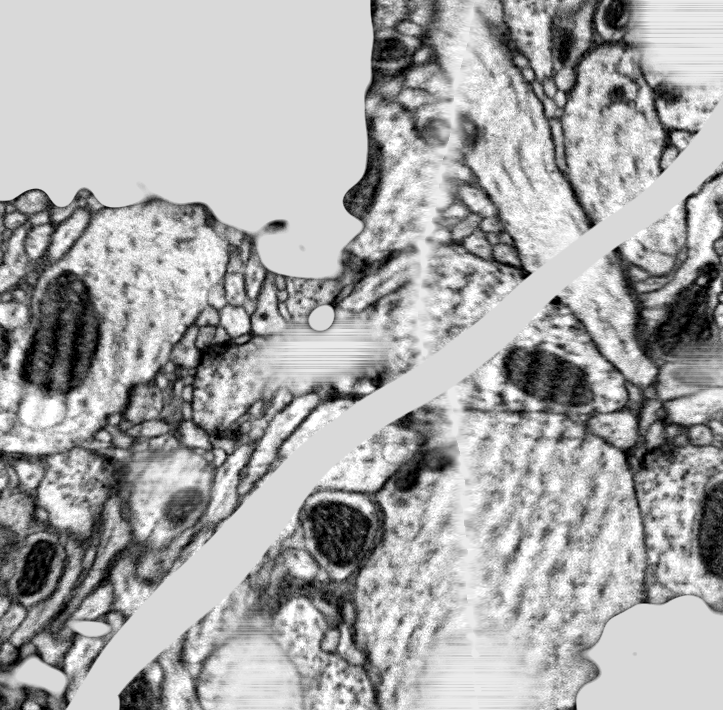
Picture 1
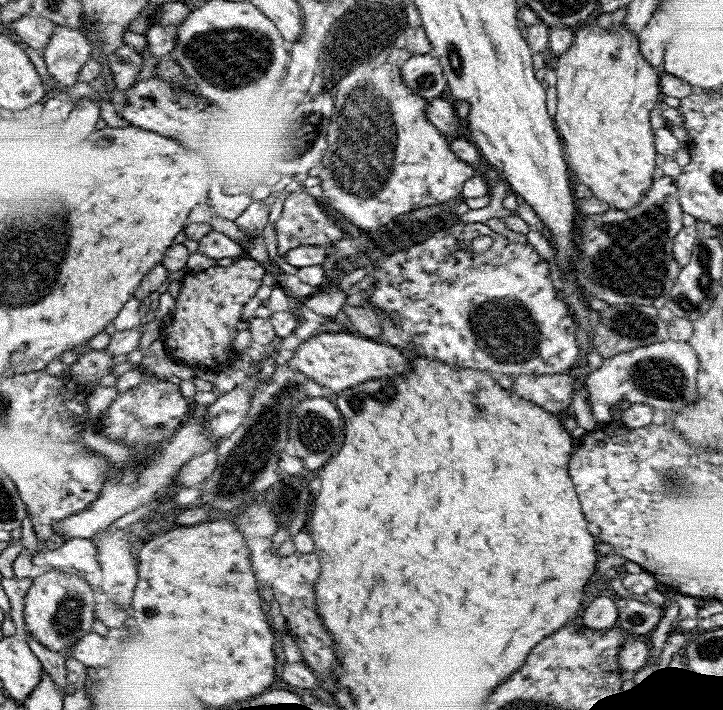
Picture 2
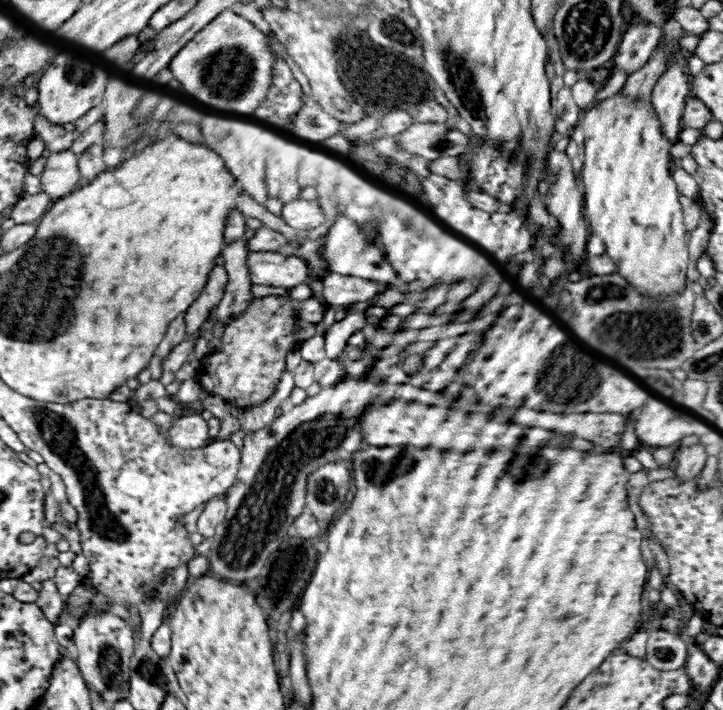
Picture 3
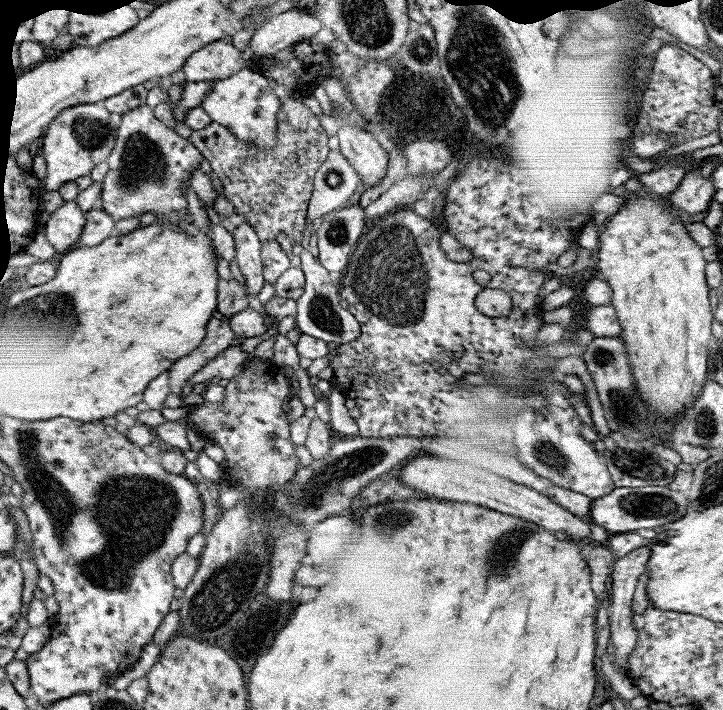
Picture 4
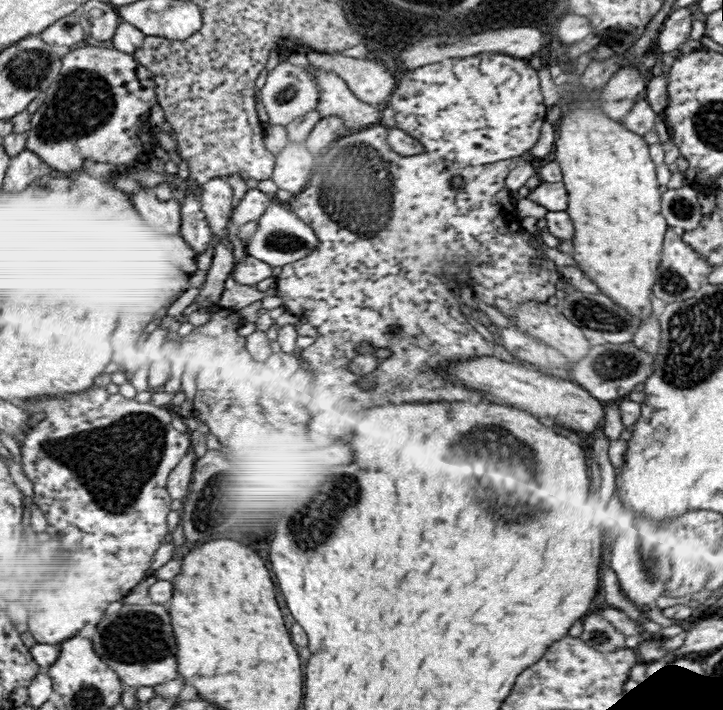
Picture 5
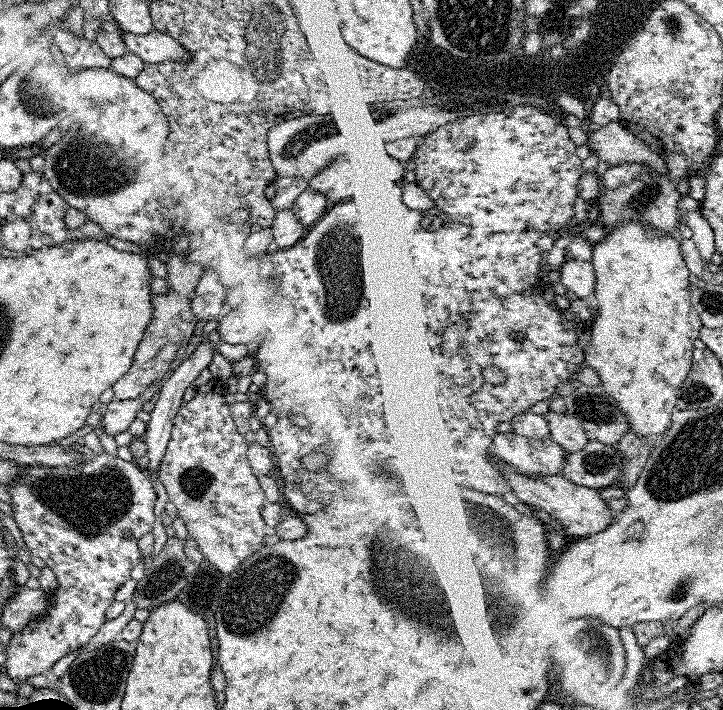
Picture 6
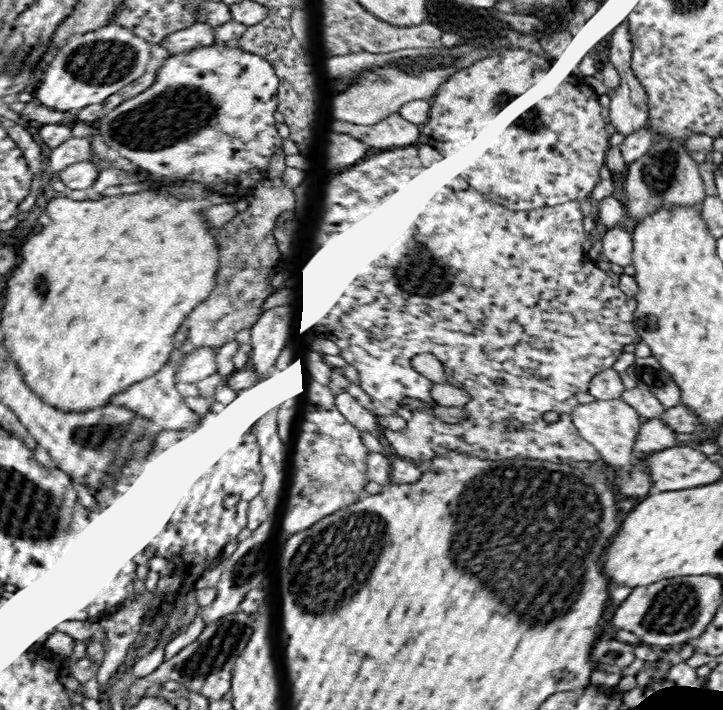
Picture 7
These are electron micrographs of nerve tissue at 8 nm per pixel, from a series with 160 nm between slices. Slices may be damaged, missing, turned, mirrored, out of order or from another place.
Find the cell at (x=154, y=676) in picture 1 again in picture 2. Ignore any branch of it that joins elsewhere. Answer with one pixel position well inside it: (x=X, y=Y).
(x=57, y=608)

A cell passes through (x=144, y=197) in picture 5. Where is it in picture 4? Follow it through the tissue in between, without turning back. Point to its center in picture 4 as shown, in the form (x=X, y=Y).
(x=232, y=297)

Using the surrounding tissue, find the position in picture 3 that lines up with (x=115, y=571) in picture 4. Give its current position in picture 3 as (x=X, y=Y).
(x=143, y=529)

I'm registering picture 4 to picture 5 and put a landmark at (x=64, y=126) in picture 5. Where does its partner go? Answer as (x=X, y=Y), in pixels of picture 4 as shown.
(x=128, y=197)

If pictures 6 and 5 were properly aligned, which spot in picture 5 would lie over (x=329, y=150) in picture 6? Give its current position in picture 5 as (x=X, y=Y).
(x=327, y=91)

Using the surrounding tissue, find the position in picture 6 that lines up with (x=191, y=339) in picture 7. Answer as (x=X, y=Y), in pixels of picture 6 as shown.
(x=107, y=405)

